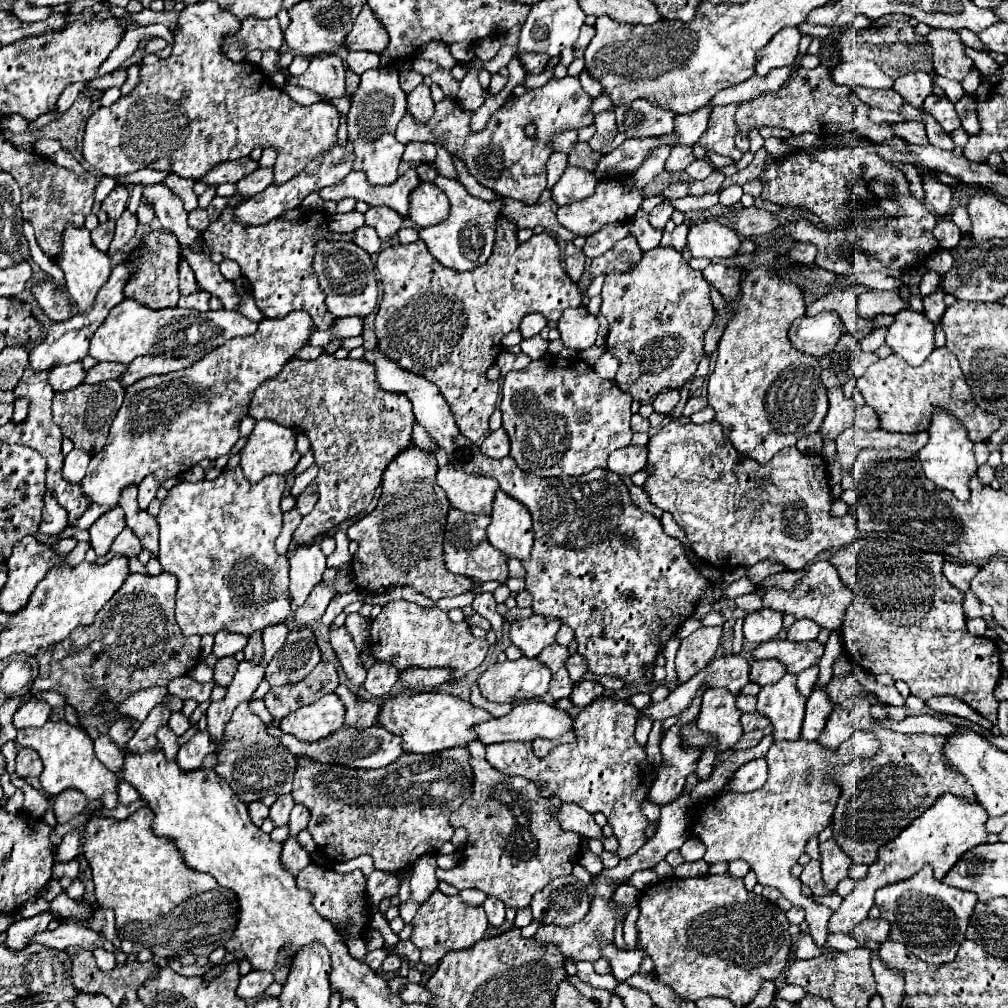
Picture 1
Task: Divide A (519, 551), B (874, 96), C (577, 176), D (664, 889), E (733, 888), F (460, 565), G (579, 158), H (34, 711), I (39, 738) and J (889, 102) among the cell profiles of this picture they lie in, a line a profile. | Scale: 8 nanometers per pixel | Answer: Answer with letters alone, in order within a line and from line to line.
A
B J
C
D E
F
G
H
I

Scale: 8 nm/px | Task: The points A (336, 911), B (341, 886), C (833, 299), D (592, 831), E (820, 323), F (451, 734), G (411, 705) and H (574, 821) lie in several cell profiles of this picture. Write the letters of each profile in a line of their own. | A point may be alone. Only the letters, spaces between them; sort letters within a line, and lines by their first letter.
A B
C
D H
E
F G

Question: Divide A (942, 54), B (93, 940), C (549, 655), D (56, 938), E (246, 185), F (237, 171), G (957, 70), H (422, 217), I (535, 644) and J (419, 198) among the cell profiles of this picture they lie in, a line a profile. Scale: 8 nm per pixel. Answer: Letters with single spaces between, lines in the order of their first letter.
A G
B D
C
E
F
H J
I

